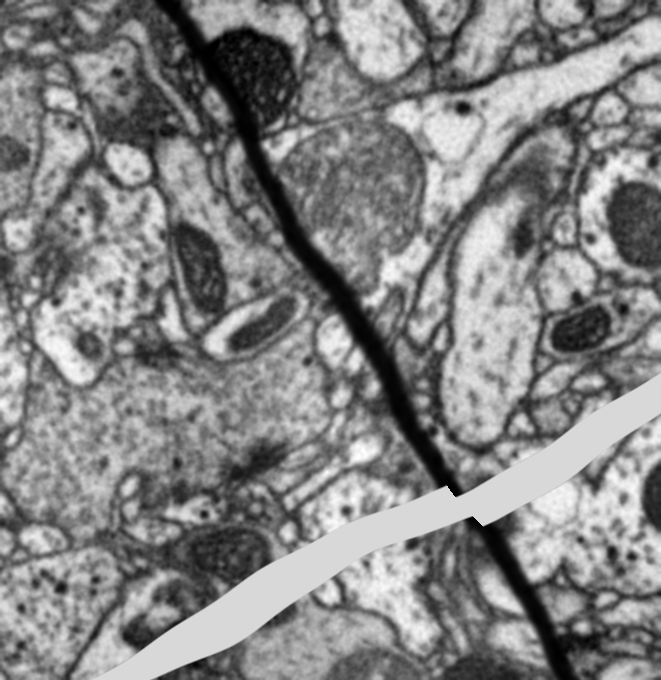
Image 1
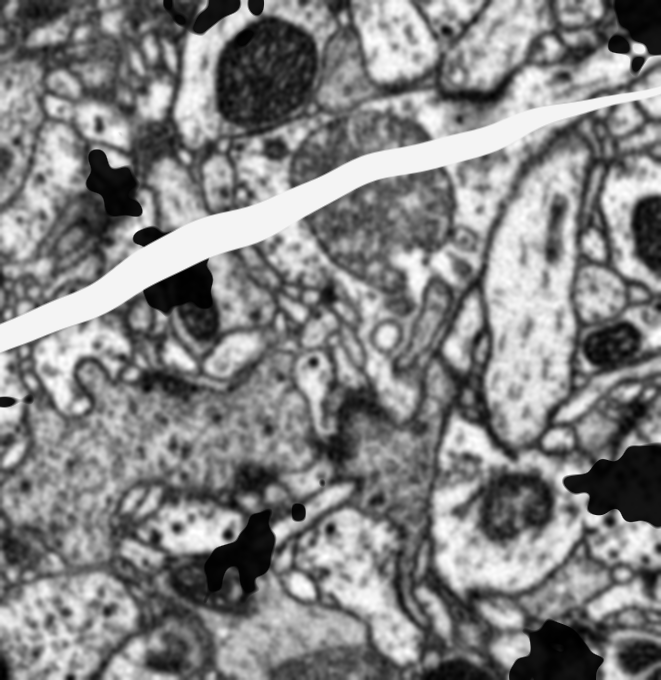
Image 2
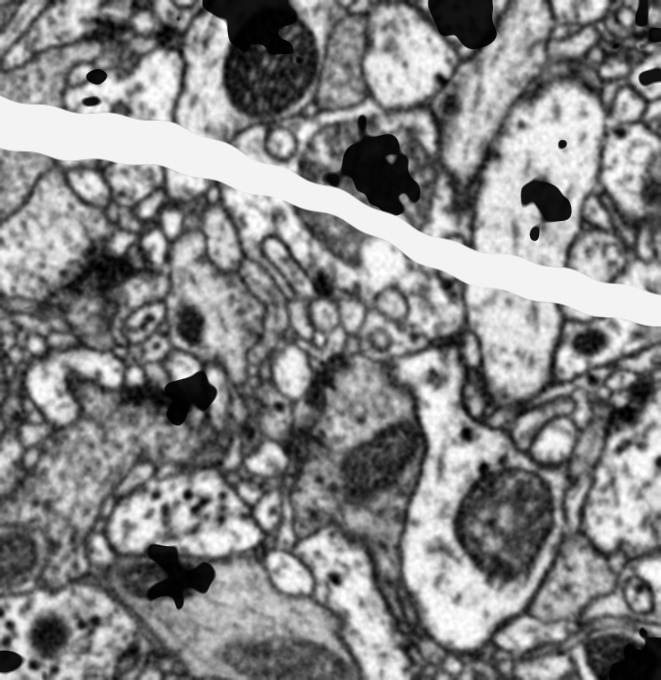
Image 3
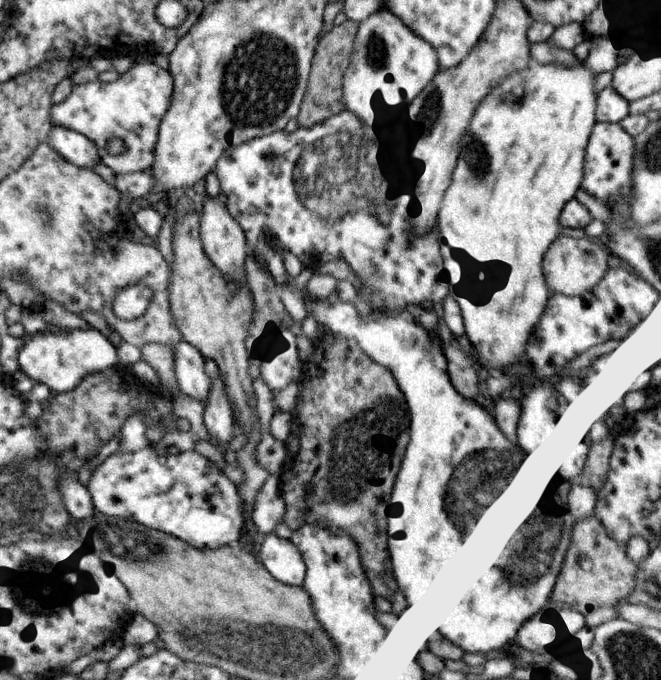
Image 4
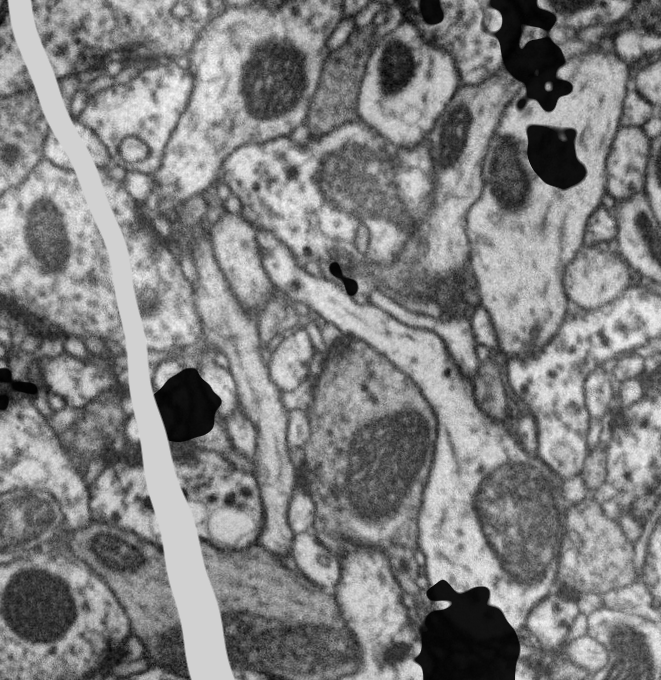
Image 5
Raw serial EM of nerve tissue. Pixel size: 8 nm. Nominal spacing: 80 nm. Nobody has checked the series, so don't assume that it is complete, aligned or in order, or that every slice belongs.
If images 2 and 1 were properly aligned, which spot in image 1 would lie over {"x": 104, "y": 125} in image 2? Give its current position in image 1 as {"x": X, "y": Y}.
{"x": 113, "y": 119}

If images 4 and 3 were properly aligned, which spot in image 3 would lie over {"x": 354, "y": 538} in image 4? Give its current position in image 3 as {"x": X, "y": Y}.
{"x": 362, "y": 557}

